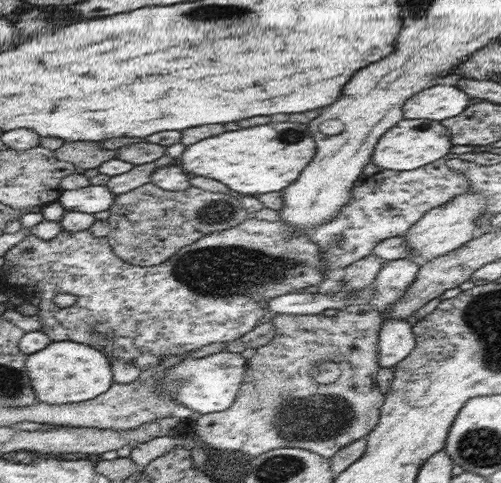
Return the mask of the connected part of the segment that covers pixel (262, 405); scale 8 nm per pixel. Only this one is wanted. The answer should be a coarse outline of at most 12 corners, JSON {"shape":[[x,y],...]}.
{"shape":[[277,314],[210,446],[331,459],[372,432],[383,318]]}

